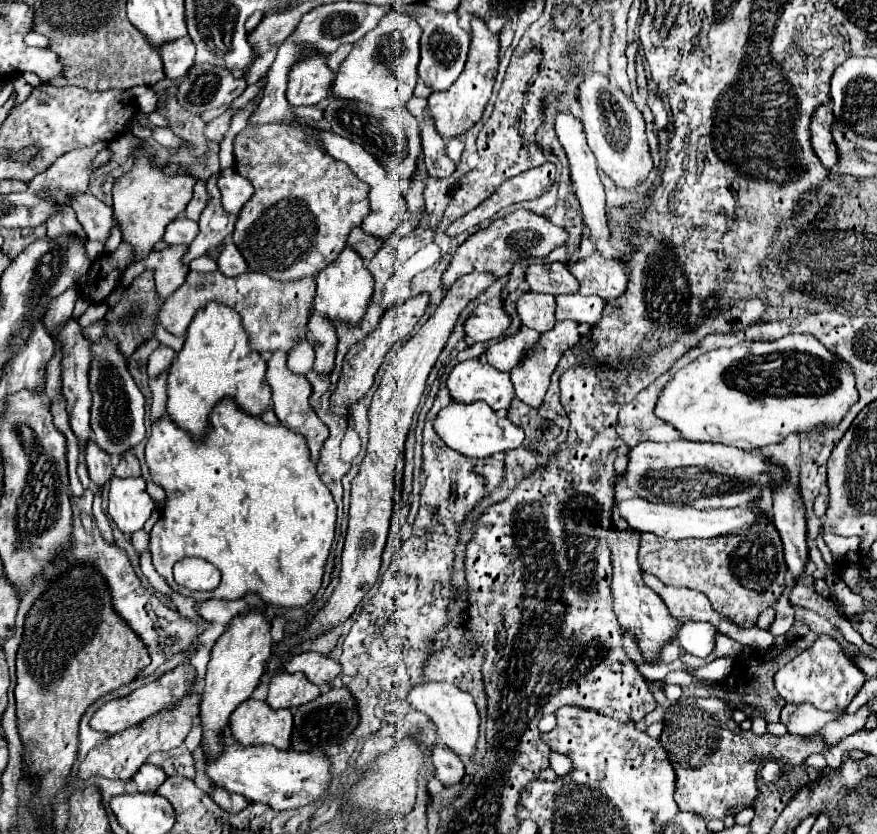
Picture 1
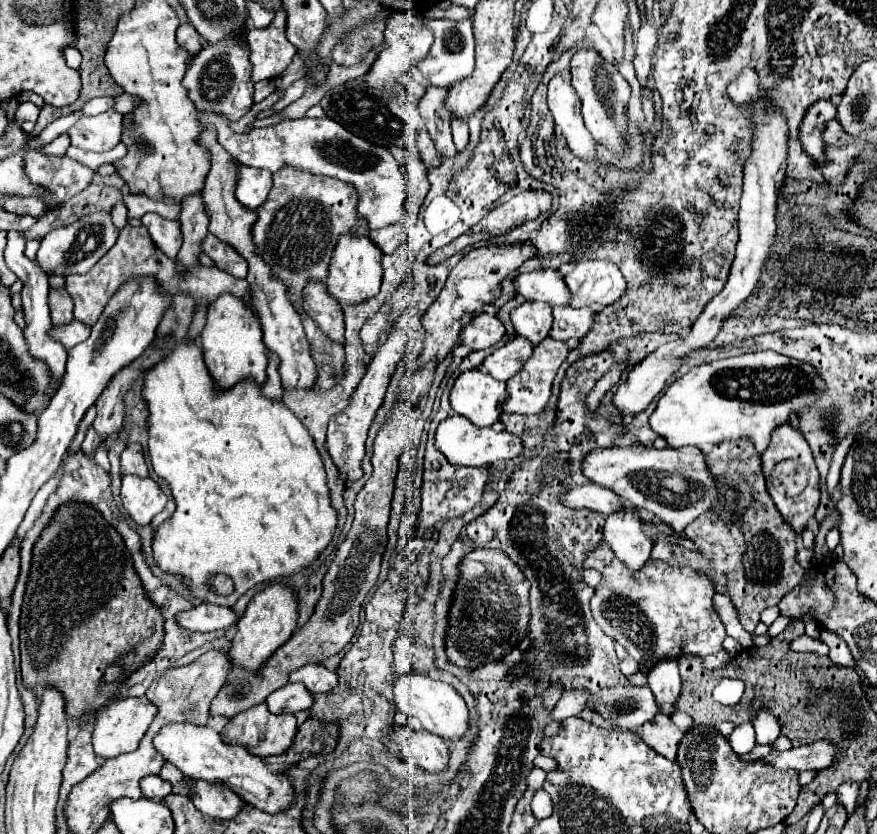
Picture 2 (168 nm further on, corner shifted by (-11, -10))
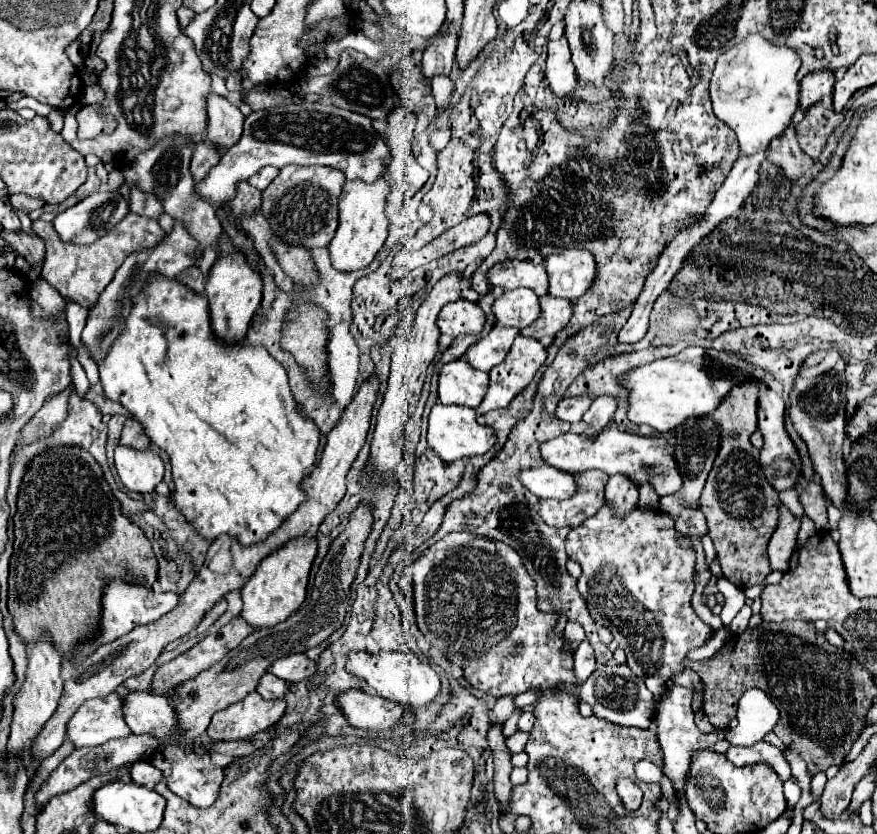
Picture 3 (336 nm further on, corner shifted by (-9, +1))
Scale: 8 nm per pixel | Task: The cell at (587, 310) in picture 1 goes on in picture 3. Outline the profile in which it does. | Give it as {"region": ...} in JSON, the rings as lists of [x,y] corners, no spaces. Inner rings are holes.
{"region":[[[543,295],[539,297],[539,303],[541,303],[541,315],[529,327],[521,329],[519,335],[533,339],[555,337],[571,319],[571,301]]]}

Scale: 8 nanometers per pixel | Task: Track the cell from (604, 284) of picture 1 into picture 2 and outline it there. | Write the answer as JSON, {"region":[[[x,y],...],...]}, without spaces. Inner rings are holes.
{"region":[[[583,260],[565,274],[565,282],[573,294],[571,306],[589,306],[595,312],[619,302],[627,288],[621,270],[609,260]]]}

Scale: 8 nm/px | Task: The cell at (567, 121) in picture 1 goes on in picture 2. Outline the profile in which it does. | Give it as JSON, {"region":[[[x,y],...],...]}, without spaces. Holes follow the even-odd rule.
{"region":[[[555,76],[549,82],[547,100],[549,110],[555,118],[555,126],[567,138],[569,150],[583,162],[595,162],[597,160],[595,140],[591,138],[591,132],[587,132],[587,128],[583,126],[579,96],[575,94],[571,82],[563,76]]]}

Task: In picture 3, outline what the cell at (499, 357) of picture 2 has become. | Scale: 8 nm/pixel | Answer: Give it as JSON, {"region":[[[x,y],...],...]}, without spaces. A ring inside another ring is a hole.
{"region":[[[495,325],[485,337],[475,341],[467,351],[465,359],[479,371],[489,371],[497,363],[501,363],[513,345],[513,339],[519,335],[519,329]]]}

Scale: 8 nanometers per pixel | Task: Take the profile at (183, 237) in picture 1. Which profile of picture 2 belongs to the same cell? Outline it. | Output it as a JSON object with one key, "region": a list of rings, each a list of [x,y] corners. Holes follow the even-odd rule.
{"region":[[[145,214],[141,220],[143,220],[143,226],[149,230],[153,242],[159,246],[159,250],[163,250],[163,254],[167,254],[169,258],[175,258],[183,242],[179,218],[167,220],[159,214]]]}

